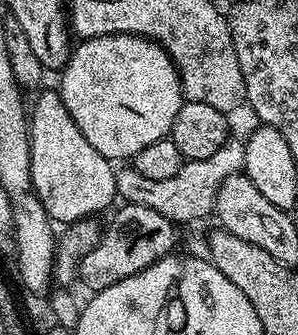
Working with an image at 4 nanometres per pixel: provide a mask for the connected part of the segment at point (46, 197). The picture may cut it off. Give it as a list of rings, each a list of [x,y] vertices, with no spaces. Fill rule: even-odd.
[[[61,92],[37,94],[38,102],[28,117],[30,126],[30,184],[34,186],[34,194],[40,199],[44,211],[50,216],[51,222],[69,223],[101,215],[113,201],[118,192],[118,178],[115,166],[107,157],[100,155],[84,135],[80,135],[80,127],[68,115],[62,102]]]

